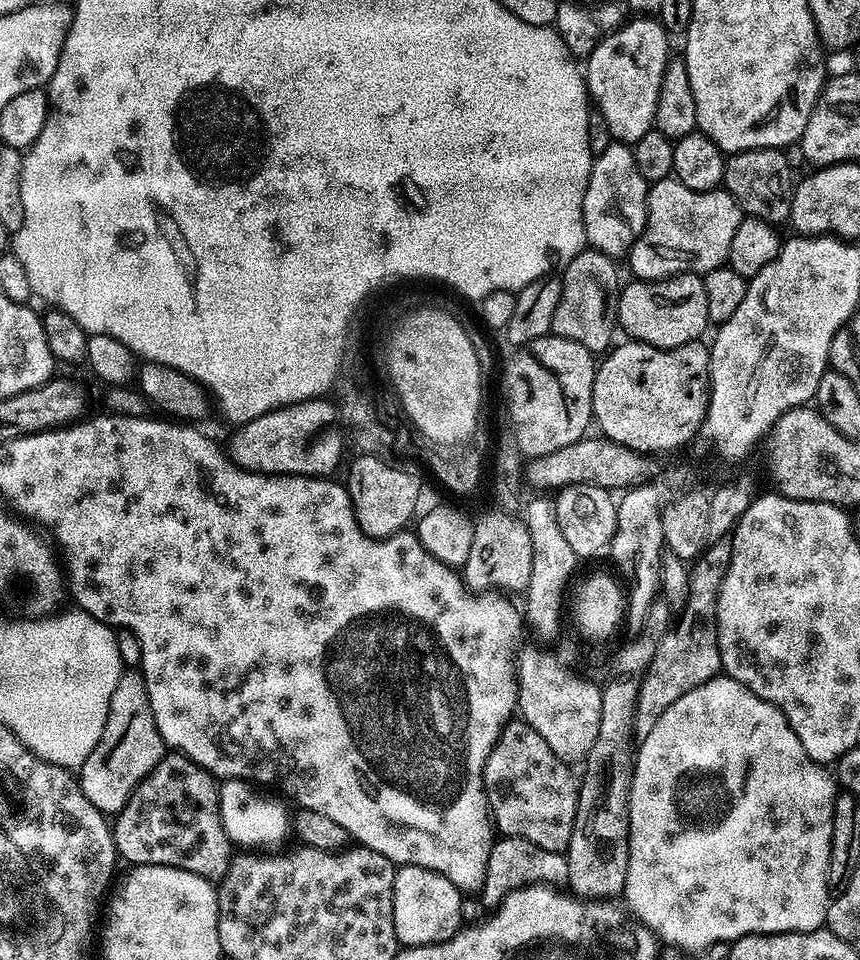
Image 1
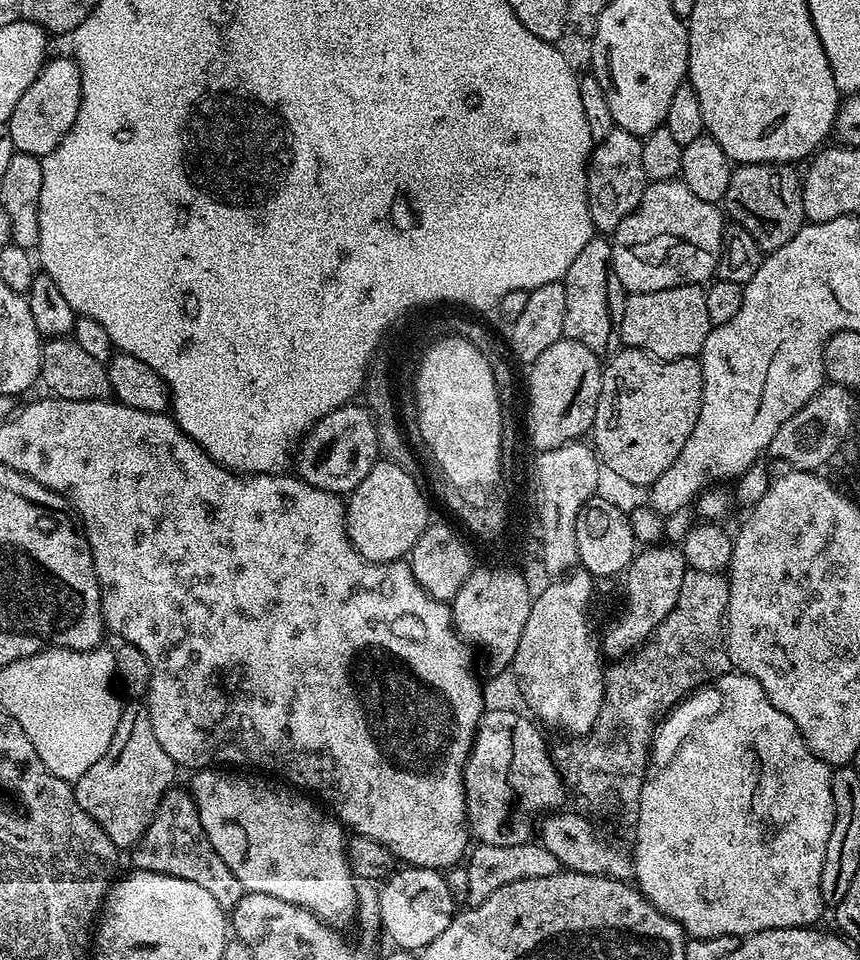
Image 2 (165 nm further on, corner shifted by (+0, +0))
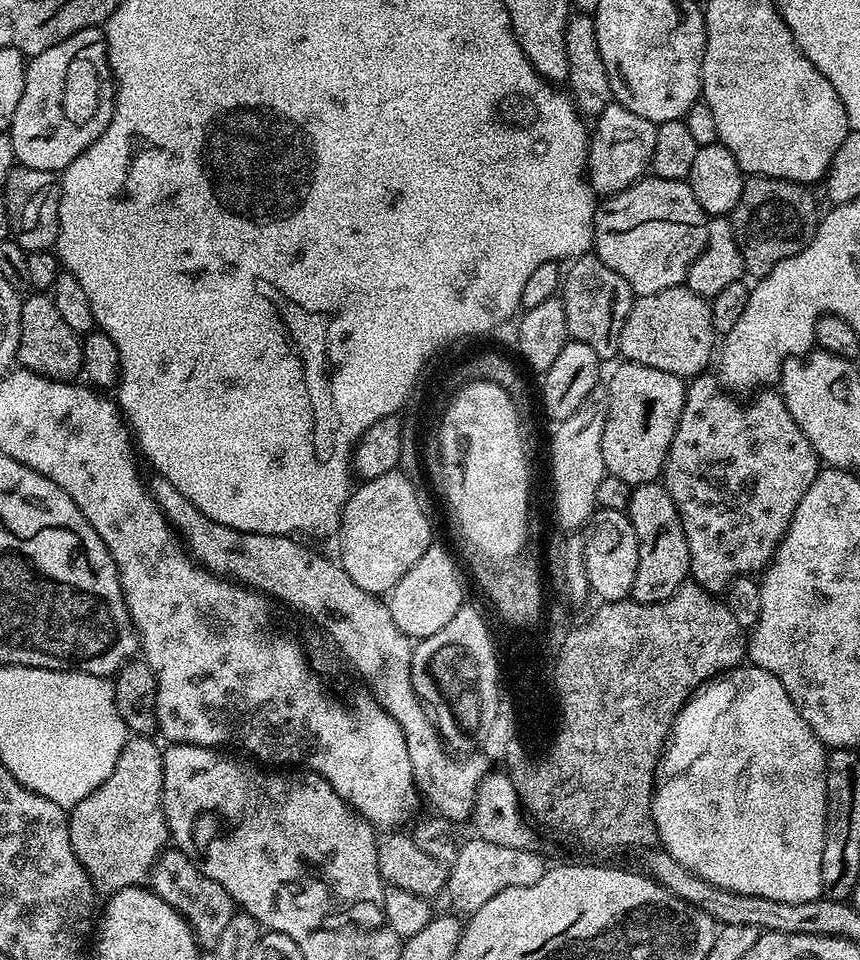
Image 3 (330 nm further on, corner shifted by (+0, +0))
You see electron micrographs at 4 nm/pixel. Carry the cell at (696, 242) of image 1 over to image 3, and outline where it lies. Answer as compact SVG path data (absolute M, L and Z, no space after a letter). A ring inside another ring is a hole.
M657 176L651 178L641 178L636 183L631 184L626 190L622 190L618 194L607 197L603 201L604 204L595 209L596 225L594 226L594 234L592 242L594 245L594 255L597 256L606 266L610 266L610 270L614 270L614 274L618 274L622 278L626 278L626 282L632 287L636 296L645 296L646 294L658 294L658 290L666 290L667 288L681 287L688 279L688 271L694 262L694 258L698 258L698 254L702 254L702 250L706 246L706 238L708 237L709 215L702 210L702 206L698 206L698 198L694 198L694 190L690 190L690 186L683 180L663 180Z

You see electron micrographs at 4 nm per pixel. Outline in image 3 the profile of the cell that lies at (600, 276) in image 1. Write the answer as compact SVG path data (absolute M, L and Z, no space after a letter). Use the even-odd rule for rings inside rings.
M594 254L581 255L571 264L572 269L569 272L567 269L562 276L562 299L569 337L590 346L601 361L617 359L620 356L622 326L626 322L626 314L630 314L632 309L632 287L626 278L614 274L614 270L610 270L610 266L606 266Z

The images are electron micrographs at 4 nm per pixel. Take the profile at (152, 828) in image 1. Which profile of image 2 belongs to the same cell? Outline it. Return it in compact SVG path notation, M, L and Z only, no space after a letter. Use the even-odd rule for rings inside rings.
M173 786L164 793L152 821L140 836L139 842L131 849L133 869L142 872L157 872L174 878L186 878L186 882L195 882L212 895L218 906L230 910L244 896L245 888L238 878L234 878L234 870L218 858L218 850L210 846L210 838L206 838L206 830L202 830L202 818L198 818L198 806L194 802L191 791L187 787Z

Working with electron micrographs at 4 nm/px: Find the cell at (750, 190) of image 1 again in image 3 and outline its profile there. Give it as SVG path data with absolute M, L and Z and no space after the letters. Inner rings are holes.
M749 175L744 181L742 198L730 214L732 229L742 250L745 273L752 278L770 274L778 262L798 254L814 238L818 223L816 200L809 189L793 180Z

